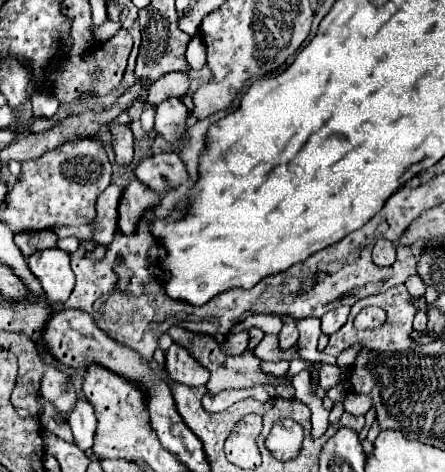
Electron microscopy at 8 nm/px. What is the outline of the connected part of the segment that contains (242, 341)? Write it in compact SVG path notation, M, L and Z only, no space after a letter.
M248 331L226 337L224 343L219 347L222 352L230 356L236 356L238 353L246 351L246 347L248 347Z

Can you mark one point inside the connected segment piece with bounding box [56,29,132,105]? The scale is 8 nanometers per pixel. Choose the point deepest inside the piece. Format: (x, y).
(101, 70)

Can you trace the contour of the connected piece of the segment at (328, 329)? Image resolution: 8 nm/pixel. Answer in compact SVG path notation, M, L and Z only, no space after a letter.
M342 305L342 307L338 307L338 309L334 309L334 311L328 311L326 315L322 315L322 317L320 317L322 333L326 333L326 335L336 333L336 331L346 323L348 313L350 313L350 307L348 307L348 305Z

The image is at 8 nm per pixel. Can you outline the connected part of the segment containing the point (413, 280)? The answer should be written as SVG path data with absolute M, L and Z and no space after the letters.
M412 275L412 277L406 281L406 287L408 287L408 291L410 291L410 295L412 295L414 299L424 297L424 293L426 293L426 285L424 285L424 281L422 281L418 275Z

